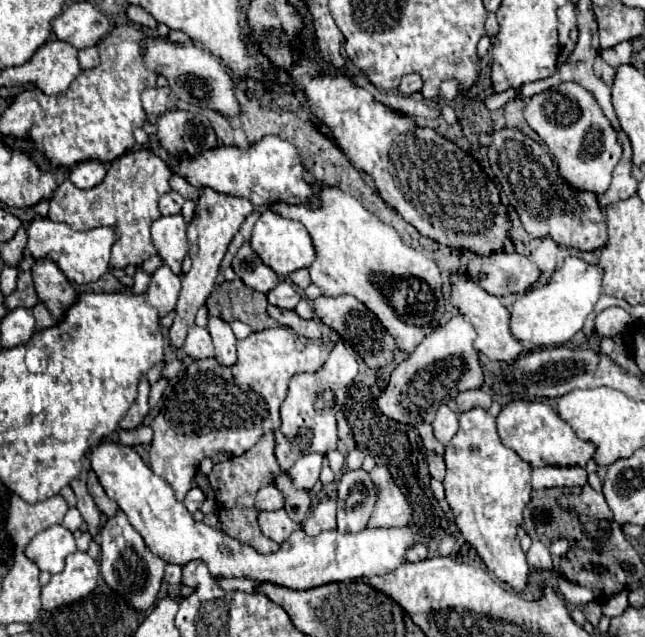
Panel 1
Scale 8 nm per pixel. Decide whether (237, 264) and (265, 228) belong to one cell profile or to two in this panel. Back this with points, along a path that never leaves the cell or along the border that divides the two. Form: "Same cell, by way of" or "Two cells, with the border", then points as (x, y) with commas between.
Two cells, with the border (249, 242), (252, 249), (260, 256), (260, 259), (281, 278)

